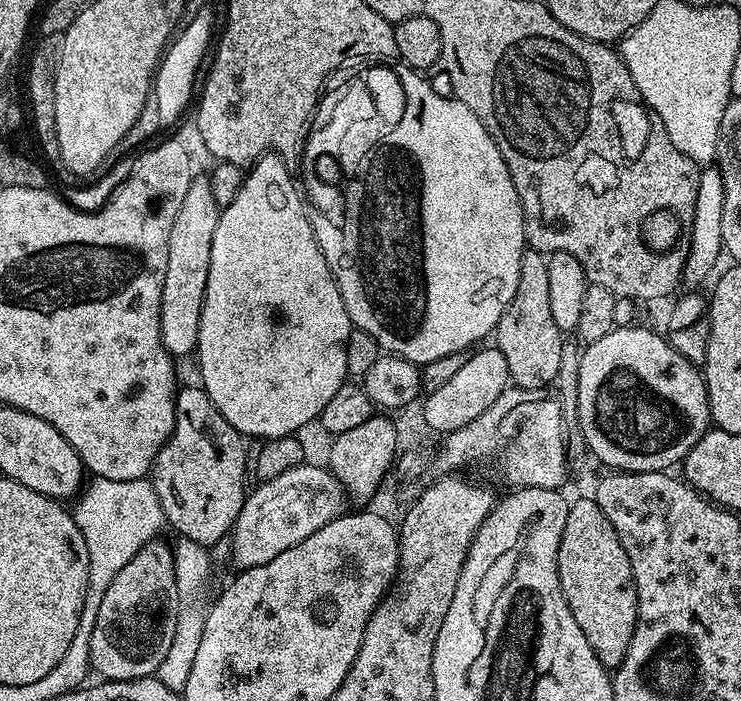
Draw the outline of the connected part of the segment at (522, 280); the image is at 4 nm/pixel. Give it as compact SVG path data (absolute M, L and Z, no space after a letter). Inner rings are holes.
M535 250L525 251L522 258L522 270L518 278L518 290L514 290L514 298L508 303L508 308L502 314L494 333L495 347L499 348L502 358L506 358L509 381L517 388L544 390L544 387L548 388L553 383L558 374L565 337L550 314L550 285L546 274L547 269L548 256L545 253Z

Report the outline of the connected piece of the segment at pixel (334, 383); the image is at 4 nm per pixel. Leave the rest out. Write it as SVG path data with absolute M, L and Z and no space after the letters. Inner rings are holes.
M281 155L261 156L251 168L247 169L234 202L230 202L230 206L221 211L218 226L214 230L214 242L210 246L210 270L206 278L202 318L198 326L198 342L194 353L194 360L200 363L199 383L210 398L210 402L214 402L214 406L222 414L222 418L226 418L226 422L230 422L230 426L237 428L245 437L260 436L261 441L296 434L304 423L319 417L326 402L330 402L330 398L334 398L337 390L349 379L346 370L346 338L354 327L351 318L346 314L346 306L342 302L342 294L338 290L336 279L332 277L332 271L322 254L320 243L316 241L314 224L308 221L308 216L304 213L305 201L302 199L301 189L297 181L296 184L292 181L287 166L289 165Z

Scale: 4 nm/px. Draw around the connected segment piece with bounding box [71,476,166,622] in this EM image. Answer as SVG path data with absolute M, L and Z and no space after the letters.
M97 476L83 485L82 491L75 497L76 508L71 509L82 538L86 538L88 551L88 589L86 602L82 606L82 617L92 621L96 617L96 608L102 602L102 594L114 582L114 574L134 558L134 554L144 544L157 539L166 528L164 511L158 502L151 479L114 482L110 478Z

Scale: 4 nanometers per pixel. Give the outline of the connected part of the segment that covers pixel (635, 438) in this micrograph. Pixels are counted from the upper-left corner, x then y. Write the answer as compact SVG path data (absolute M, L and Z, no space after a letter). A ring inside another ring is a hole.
M617 326L612 329L610 334L606 334L606 338L598 338L598 342L593 344L588 344L585 347L581 354L581 369L578 370L578 408L577 416L580 419L580 428L582 434L585 435L585 442L588 444L588 451L594 457L597 456L602 463L605 464L605 469L615 470L618 472L663 472L665 470L671 469L671 464L679 465L683 461L684 457L688 455L688 451L697 444L705 434L710 430L710 425L712 424L712 415L710 414L710 402L708 401L708 387L704 381L704 373L699 367L695 364L691 364L686 358L682 358L682 354L678 354L678 350L674 350L674 346L670 346L670 342L663 335L660 336L656 332L651 332L648 328L636 328L637 326Z

